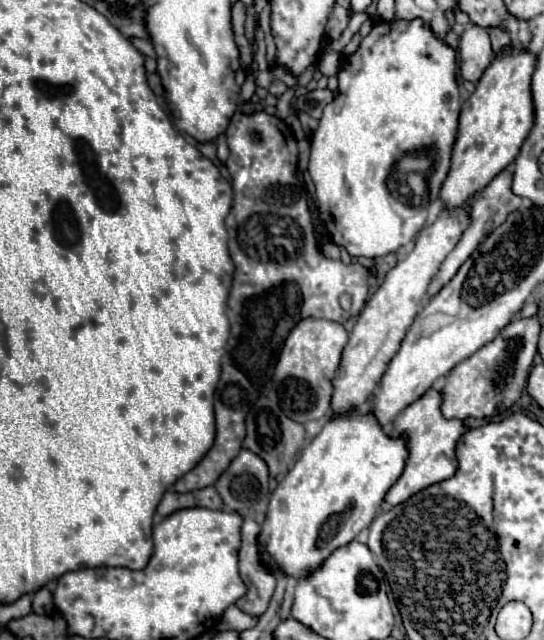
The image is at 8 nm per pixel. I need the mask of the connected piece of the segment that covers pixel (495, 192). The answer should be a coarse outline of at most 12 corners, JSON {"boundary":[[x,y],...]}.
{"boundary":[[500,172],[466,208],[470,224],[430,280],[446,286],[508,214],[520,206]]}

